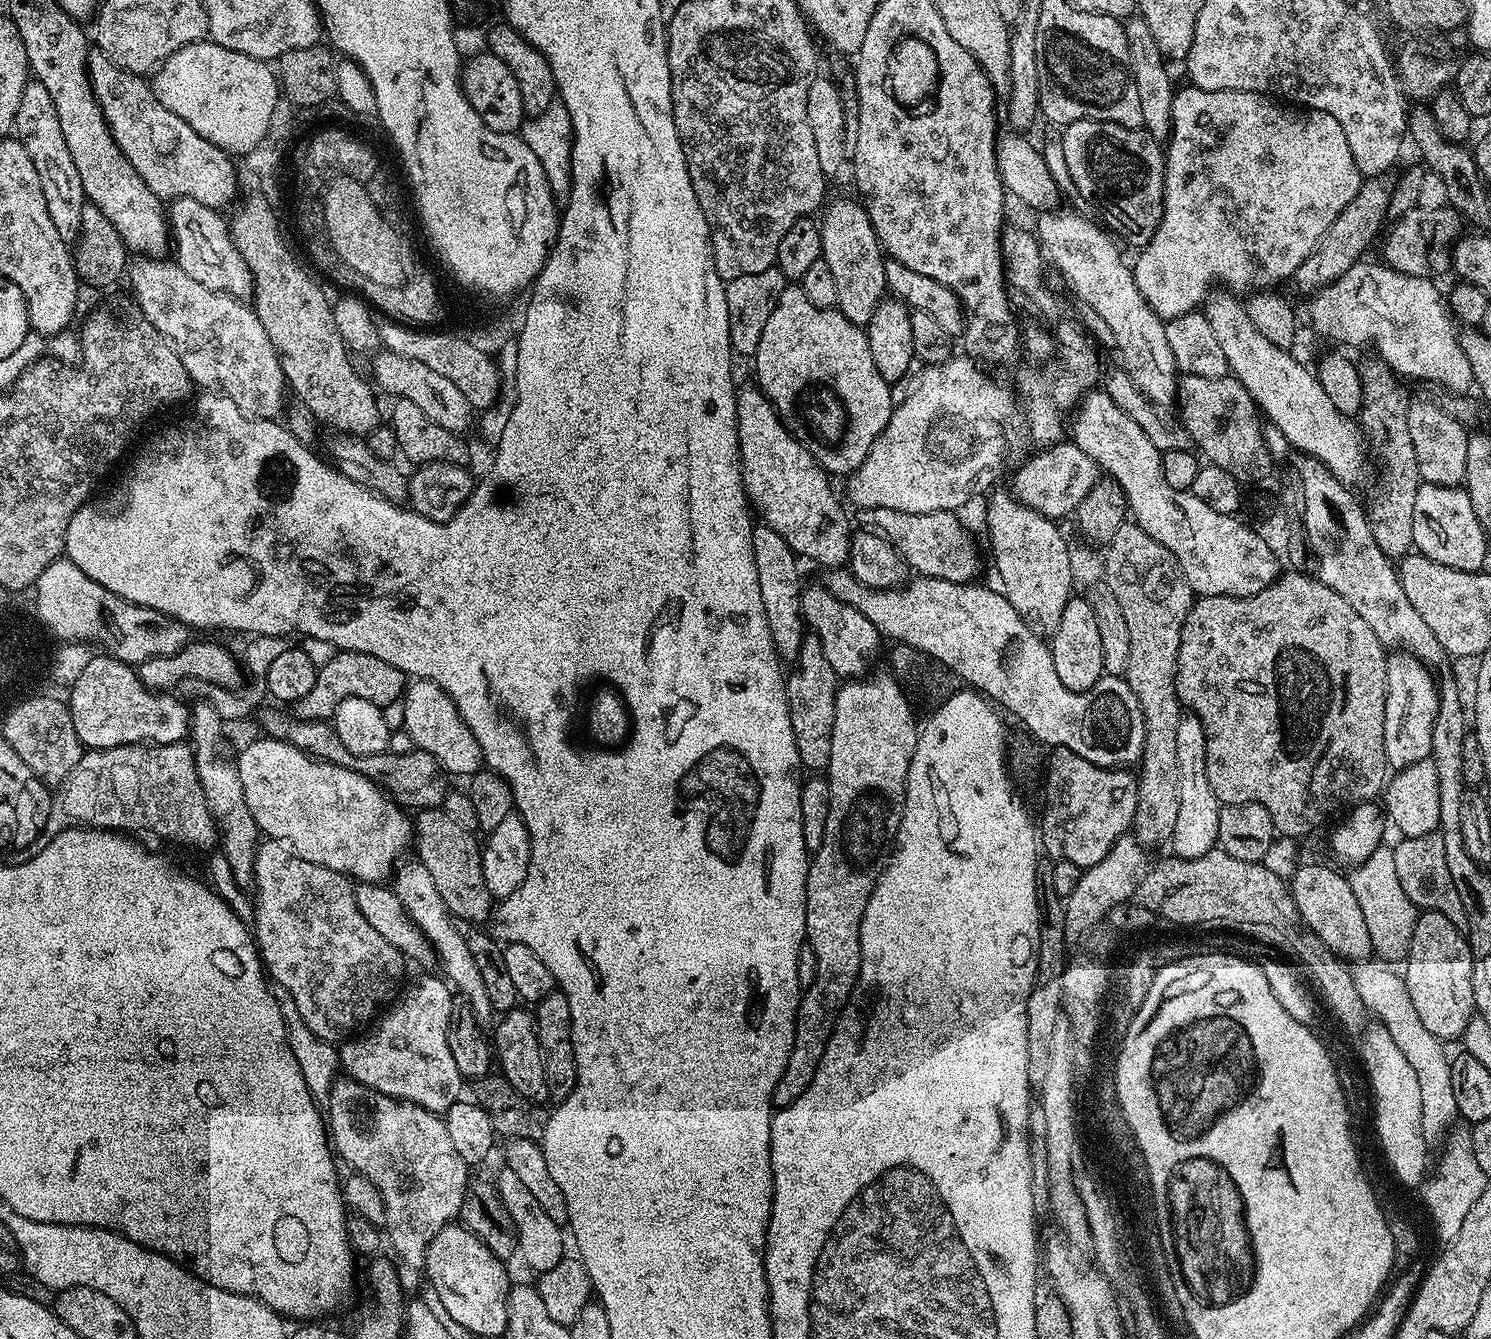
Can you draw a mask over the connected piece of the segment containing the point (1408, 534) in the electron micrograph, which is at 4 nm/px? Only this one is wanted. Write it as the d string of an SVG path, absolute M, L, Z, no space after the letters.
M1379 358L1359 365L1362 378L1362 406L1358 423L1363 431L1367 447L1380 459L1384 469L1380 472L1380 485L1376 493L1366 500L1366 511L1374 542L1390 558L1403 558L1413 551L1414 498L1422 483L1418 470L1418 458L1414 454L1414 442L1410 442L1410 426L1406 426L1409 393L1404 393L1401 377L1389 364Z

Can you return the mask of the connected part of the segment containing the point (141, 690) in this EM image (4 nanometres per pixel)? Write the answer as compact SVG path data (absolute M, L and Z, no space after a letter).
M107 654L93 655L90 662L86 662L86 670L82 670L82 674L78 674L78 678L70 686L72 697L67 697L66 703L74 718L74 730L78 730L78 738L85 749L94 748L113 748L114 746L126 746L127 744L178 744L181 743L189 735L190 732L190 708L183 699L177 698L172 694L161 694L147 688L140 680L139 671L131 664L123 664L121 660L116 660L113 656Z

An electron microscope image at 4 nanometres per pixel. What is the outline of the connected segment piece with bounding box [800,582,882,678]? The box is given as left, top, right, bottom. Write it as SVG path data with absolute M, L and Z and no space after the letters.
M820 582L810 585L809 588L807 585L800 593L800 601L805 625L816 635L818 642L822 642L826 662L834 666L837 677L863 677L871 669L868 667L882 643L880 631L874 626L874 622L870 622L866 614L854 610L854 606L836 598L832 591Z

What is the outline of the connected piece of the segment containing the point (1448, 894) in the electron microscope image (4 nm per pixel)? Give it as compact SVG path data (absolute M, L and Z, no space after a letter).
M1439 831L1418 838L1406 836L1397 841L1392 848L1394 870L1398 870L1398 882L1402 882L1406 898L1418 902L1421 909L1442 914L1442 918L1450 918L1459 932L1467 933L1466 906L1462 906L1462 898L1454 886L1454 878L1450 878L1450 866L1446 866L1446 846Z

